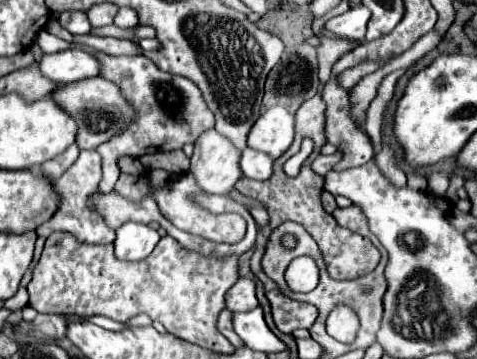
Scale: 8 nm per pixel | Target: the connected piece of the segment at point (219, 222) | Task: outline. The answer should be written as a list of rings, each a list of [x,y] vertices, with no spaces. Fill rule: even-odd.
[[[184,173],[180,175],[178,179],[174,181],[168,181],[164,189],[160,189],[156,193],[156,201],[158,201],[158,207],[160,207],[160,213],[178,229],[184,229],[188,233],[194,233],[194,235],[200,235],[200,237],[206,237],[210,241],[218,241],[218,243],[236,243],[244,237],[246,233],[246,223],[240,215],[236,213],[228,213],[228,215],[212,215],[204,209],[200,209],[198,205],[194,205],[190,201],[190,195],[194,193],[202,193],[198,187],[196,187],[196,181],[190,173]]]

